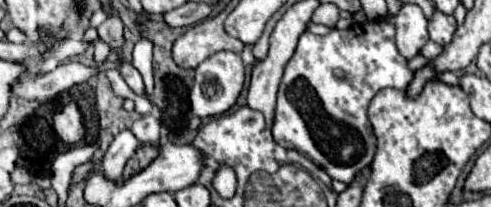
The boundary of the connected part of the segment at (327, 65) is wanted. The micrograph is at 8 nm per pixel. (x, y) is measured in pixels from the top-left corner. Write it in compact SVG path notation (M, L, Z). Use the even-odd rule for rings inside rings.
M388 18L380 22L352 24L350 30L332 28L330 34L326 36L316 36L306 30L298 40L296 52L286 64L286 70L280 82L276 120L272 126L274 140L284 148L304 152L332 180L340 180L346 186L350 186L356 180L356 176L372 164L376 154L376 136L368 120L370 100L382 88L404 90L414 78L414 72L408 68L408 62L396 48L394 34L396 34L396 28Z

